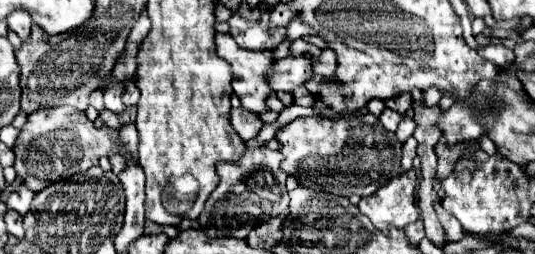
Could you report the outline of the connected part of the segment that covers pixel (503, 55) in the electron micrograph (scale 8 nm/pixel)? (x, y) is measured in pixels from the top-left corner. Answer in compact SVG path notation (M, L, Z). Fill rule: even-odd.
M487 44L477 50L481 58L497 64L497 66L509 66L513 62L513 50L505 48L503 44Z

